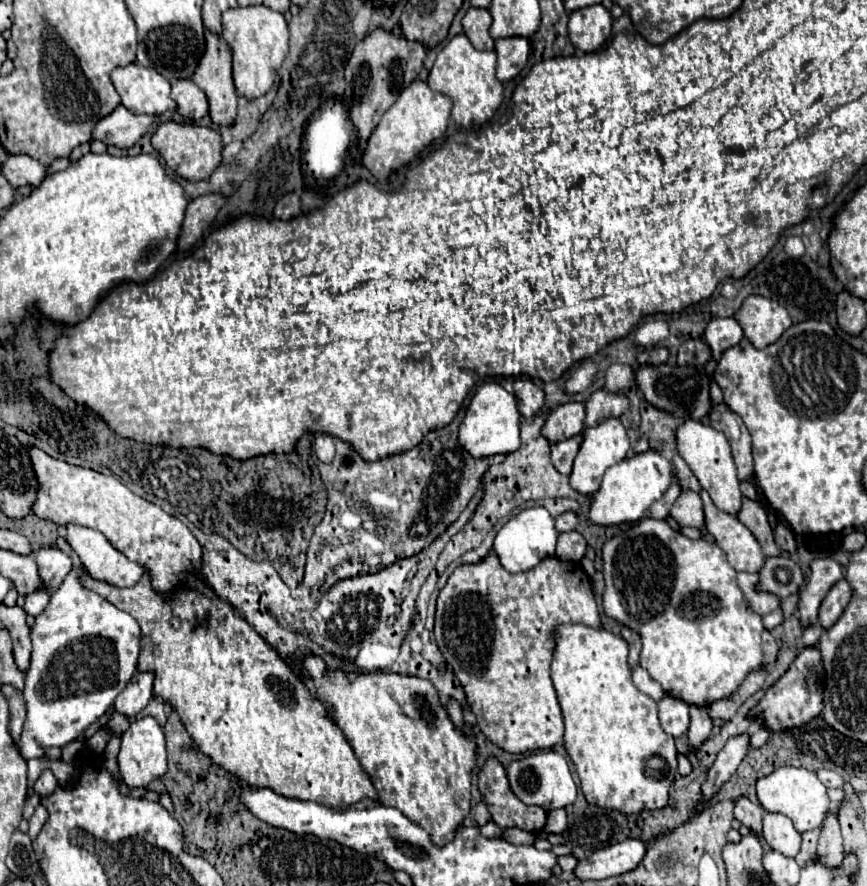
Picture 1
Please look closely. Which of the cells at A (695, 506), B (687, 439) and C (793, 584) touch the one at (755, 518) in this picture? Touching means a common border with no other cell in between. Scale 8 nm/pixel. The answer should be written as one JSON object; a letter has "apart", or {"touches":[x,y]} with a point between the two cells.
{"A":"apart","B":{"touches":[741,505]},"C":{"touches":[773,555]}}

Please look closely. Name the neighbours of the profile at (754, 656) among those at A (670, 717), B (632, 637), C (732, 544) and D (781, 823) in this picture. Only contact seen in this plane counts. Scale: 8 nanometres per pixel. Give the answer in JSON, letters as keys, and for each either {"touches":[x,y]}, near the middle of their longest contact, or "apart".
{"A":{"touches":[679,698]},"B":{"touches":[640,640]},"C":{"touches":[726,557]},"D":"apart"}

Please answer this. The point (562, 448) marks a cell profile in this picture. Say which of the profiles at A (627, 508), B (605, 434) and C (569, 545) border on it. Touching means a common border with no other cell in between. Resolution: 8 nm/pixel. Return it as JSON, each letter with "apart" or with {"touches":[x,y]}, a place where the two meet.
{"A":"apart","B":{"touches":[576,454]},"C":"apart"}

